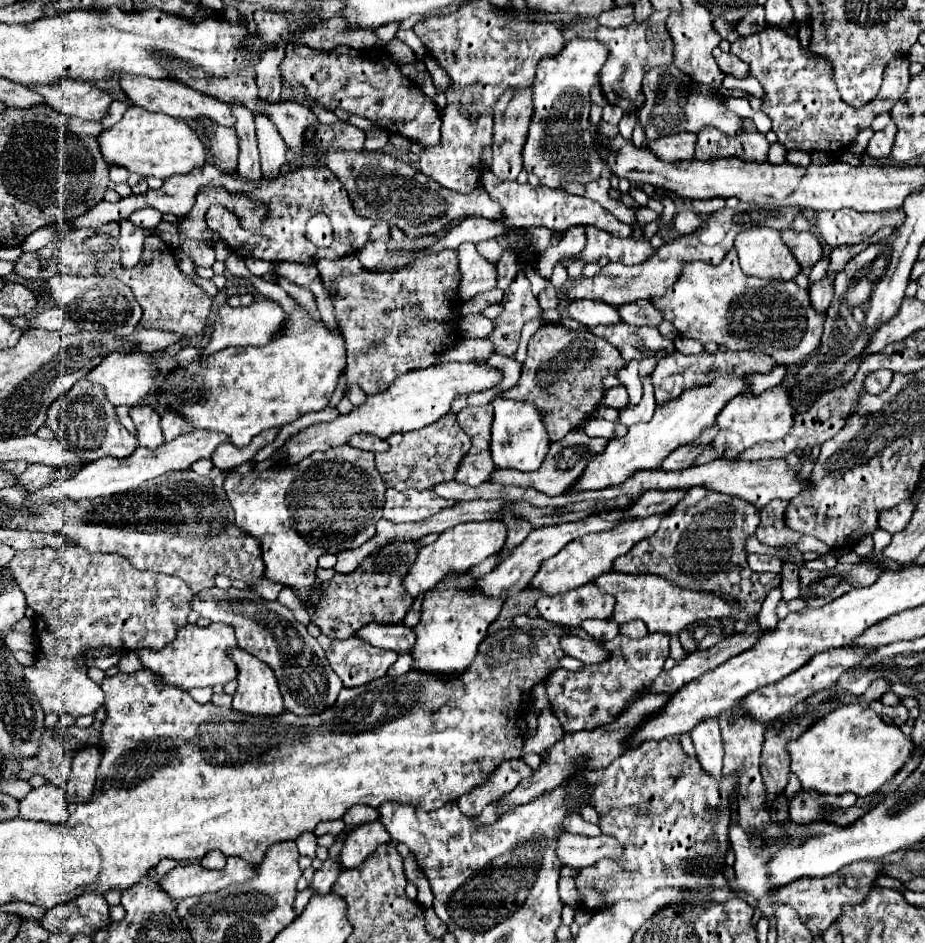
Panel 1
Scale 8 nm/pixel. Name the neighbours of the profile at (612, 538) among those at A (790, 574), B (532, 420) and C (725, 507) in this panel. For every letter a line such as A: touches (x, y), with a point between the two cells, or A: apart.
A: apart
B: apart
C: touches (638, 542)

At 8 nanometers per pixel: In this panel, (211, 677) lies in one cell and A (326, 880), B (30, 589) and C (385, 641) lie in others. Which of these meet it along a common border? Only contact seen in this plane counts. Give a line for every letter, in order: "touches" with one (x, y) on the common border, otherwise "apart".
A: apart
B: touches (163, 646)
C: apart

